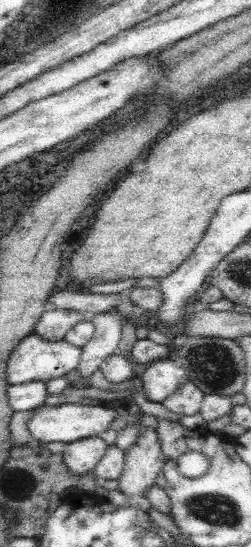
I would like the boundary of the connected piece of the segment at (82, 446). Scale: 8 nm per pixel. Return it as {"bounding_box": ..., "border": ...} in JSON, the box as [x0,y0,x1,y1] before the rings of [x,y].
{"bounding_box":[62,436,107,474],"border":[[[98,436],[69,442],[62,452],[65,465],[72,473],[86,474],[99,463],[107,446]]]}

